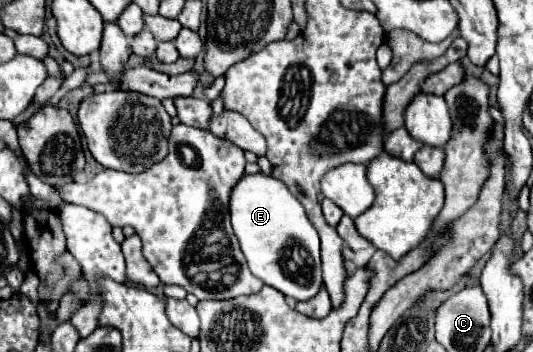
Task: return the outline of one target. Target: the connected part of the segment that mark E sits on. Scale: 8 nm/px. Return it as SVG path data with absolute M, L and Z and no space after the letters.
M245 173L231 189L229 213L233 233L239 239L239 247L247 259L249 271L255 277L297 301L317 295L323 283L319 235L307 219L303 205L287 189L287 185L283 185L283 181L263 173Z

